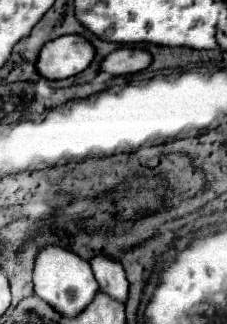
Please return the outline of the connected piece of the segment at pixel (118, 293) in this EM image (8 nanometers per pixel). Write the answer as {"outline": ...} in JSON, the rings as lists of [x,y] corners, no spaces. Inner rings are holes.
{"outline":[[[96,256],[90,262],[96,282],[100,286],[100,292],[108,294],[110,298],[116,298],[118,302],[128,300],[128,280],[124,276],[124,268],[120,262],[110,260],[106,256]]]}

